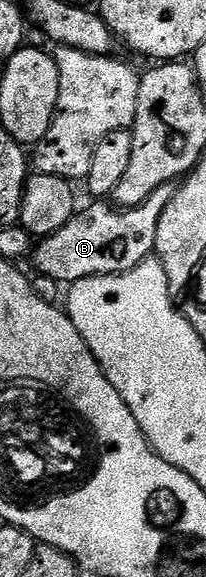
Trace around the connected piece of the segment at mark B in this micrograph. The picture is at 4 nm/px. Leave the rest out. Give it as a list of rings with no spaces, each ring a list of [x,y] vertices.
[[[172,185],[155,188],[143,204],[132,208],[118,208],[108,201],[97,200],[86,210],[85,207],[78,209],[59,232],[48,234],[36,243],[31,255],[32,261],[37,261],[36,273],[58,284],[72,284],[100,274],[131,272],[131,268],[156,251],[159,220],[167,204],[171,204],[173,191]]]

